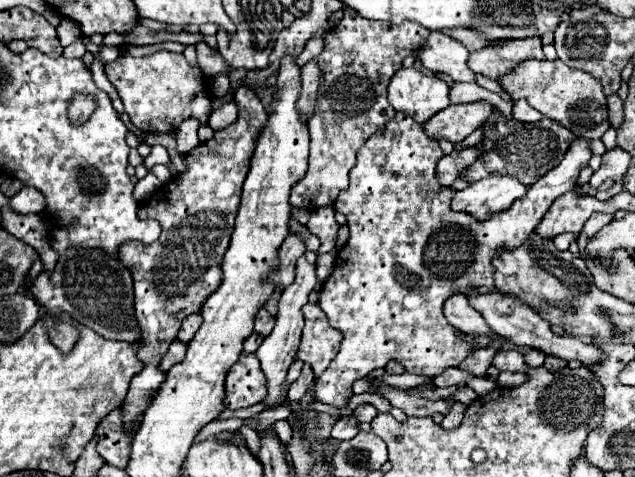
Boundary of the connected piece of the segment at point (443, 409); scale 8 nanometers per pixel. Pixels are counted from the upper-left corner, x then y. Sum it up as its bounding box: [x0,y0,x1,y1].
[379,386,453,416]

